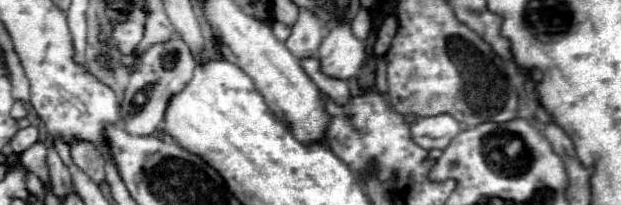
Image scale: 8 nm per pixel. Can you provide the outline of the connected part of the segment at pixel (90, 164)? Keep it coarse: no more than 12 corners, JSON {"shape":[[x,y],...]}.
{"shape":[[89,141],[71,147],[75,165],[95,183],[105,179],[105,159]]}

